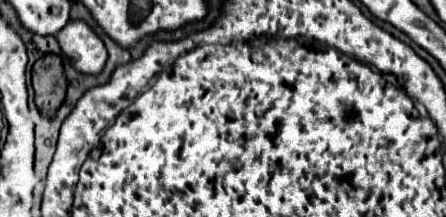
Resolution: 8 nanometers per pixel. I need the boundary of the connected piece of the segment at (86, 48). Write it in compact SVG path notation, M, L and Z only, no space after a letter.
M70 21L58 33L58 43L78 73L98 75L104 69L108 57L104 43L84 21Z

